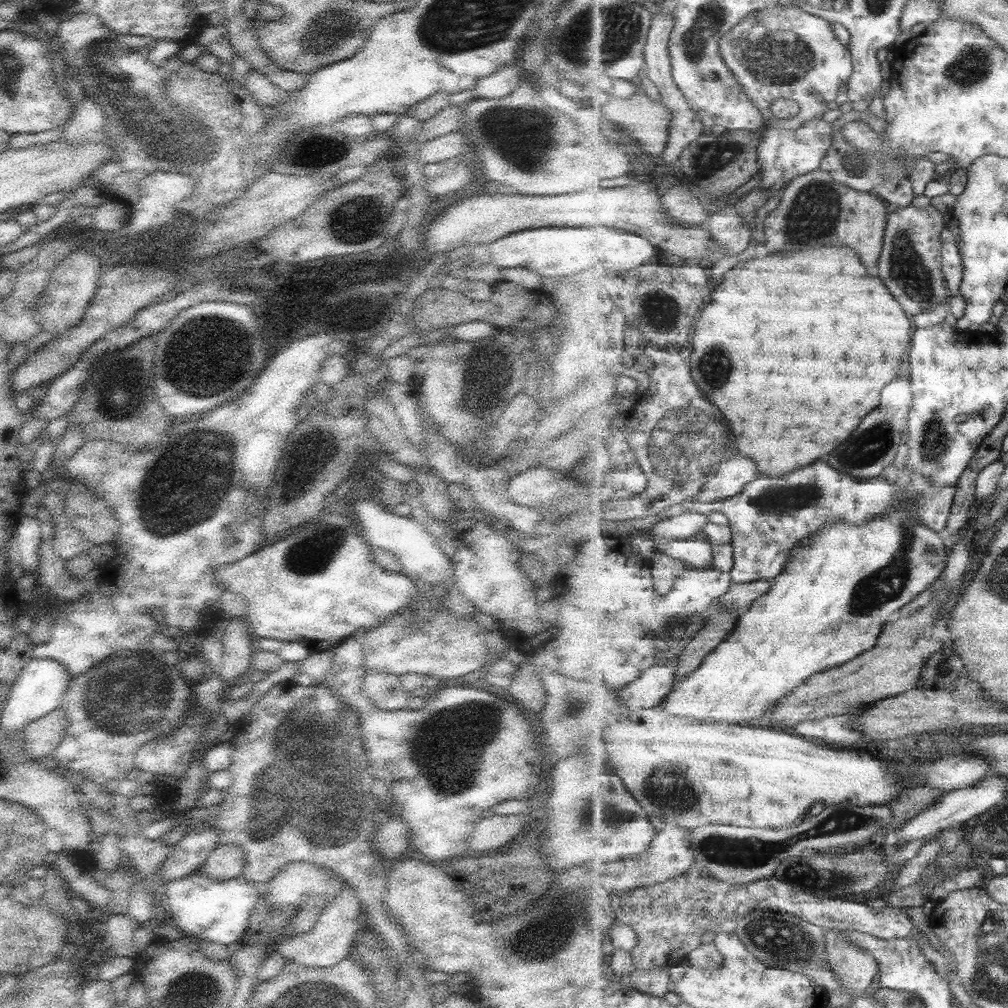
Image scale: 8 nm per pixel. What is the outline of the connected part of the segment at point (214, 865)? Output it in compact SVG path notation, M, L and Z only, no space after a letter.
M218 844L210 853L206 862L201 866L212 880L227 882L230 878L236 878L242 873L246 864L246 852L238 844Z

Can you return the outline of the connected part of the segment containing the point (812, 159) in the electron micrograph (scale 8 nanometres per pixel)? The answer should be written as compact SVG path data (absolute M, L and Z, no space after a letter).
M823 117L810 120L796 130L768 127L764 130L758 150L762 178L756 189L766 189L768 195L772 196L778 190L784 191L794 179L820 169L822 161L834 146L835 136L834 126L824 121Z

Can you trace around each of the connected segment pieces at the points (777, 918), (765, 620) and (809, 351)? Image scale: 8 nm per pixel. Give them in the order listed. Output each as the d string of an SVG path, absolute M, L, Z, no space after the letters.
M768 909L754 910L753 913L745 916L738 923L735 933L744 939L748 950L766 963L766 966L786 970L802 968L802 970L796 971L806 974L810 972L808 975L814 980L814 984L820 984L826 992L834 994L842 988L842 983L828 961L827 936L824 930L825 927L808 922L798 915L790 914L790 912Z
M896 509L860 525L840 521L826 525L794 550L786 571L774 580L770 592L739 619L728 640L720 644L696 672L677 682L662 707L670 714L702 722L757 725L758 718L771 716L786 695L814 675L845 665L872 650L885 624L897 617L900 608L940 580L949 554L941 534L910 511Z
M818 248L818 250L802 250L802 252L782 252L782 254L769 254L758 259L741 262L730 269L724 276L726 280L714 292L714 304L710 304L703 312L704 316L698 322L698 332L694 334L694 354L692 354L692 374L704 394L726 414L728 422L732 424L734 434L738 436L738 450L742 456L748 456L758 462L762 477L782 478L788 472L814 464L826 454L832 454L840 444L844 444L854 430L862 424L862 420L872 414L880 406L882 390L898 379L902 360L906 352L912 348L916 324L908 316L907 310L896 300L896 296L886 288L886 284L872 276L870 270L862 264L860 256L848 248Z

